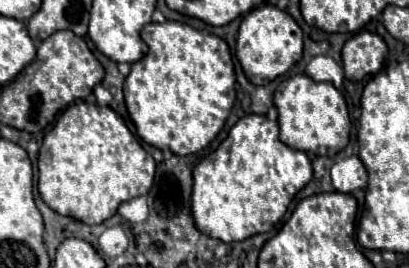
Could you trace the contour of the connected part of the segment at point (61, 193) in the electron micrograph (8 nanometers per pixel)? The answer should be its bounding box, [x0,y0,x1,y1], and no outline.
[39,102,155,224]

